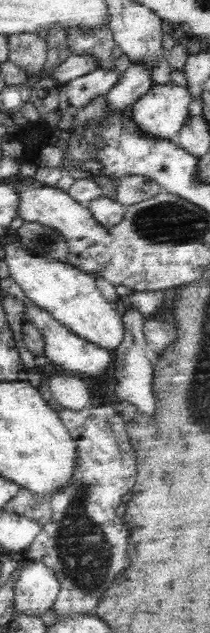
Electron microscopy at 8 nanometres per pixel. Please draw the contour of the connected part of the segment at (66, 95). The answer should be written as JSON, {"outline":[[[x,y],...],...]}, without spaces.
{"outline":[[[115,67],[111,69],[100,68],[90,75],[61,85],[58,109],[62,118],[57,129],[67,131],[72,115],[94,95],[107,94],[118,83],[121,75]]]}

